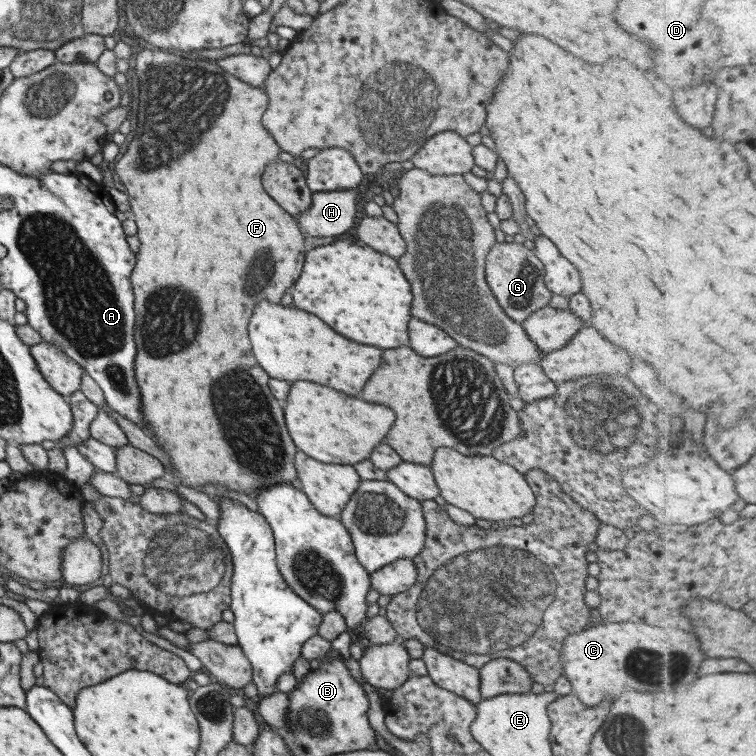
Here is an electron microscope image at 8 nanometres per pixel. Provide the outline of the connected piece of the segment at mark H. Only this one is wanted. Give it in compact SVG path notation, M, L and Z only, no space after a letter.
M358 187L353 190L333 190L312 193L308 210L297 215L297 224L307 236L327 238L338 236L355 226L355 199Z

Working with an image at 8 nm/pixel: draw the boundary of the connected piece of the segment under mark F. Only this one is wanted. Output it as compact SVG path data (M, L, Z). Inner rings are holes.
M141 47L135 54L135 73L139 81L139 97L137 97L138 113L135 116L135 132L131 141L121 157L115 161L113 172L117 174L119 183L124 187L128 196L129 215L134 220L137 231L139 248L135 253L135 262L131 269L131 286L135 296L135 326L133 326L133 340L137 346L137 354L133 361L133 372L135 382L141 394L139 401L140 416L142 422L146 423L148 435L155 442L155 445L167 456L167 460L173 466L170 475L165 471L166 477L170 478L176 485L202 492L204 485L218 485L223 489L243 492L243 494L257 493L257 490L273 487L279 483L285 485L295 481L296 473L293 466L293 442L285 432L283 426L283 414L279 402L269 394L267 388L267 374L255 364L253 358L239 358L239 356L251 356L249 352L249 340L247 340L247 322L253 310L253 306L261 300L277 304L285 290L297 280L302 269L304 251L303 236L295 223L295 218L286 214L278 204L275 204L261 188L259 176L269 160L275 161L280 151L279 146L271 134L261 124L261 115L267 107L267 94L264 88L253 88L245 82L241 82L222 70L213 61L203 58L194 58L172 51L166 52L162 49ZM187 298L197 298L199 308L207 308L207 314L187 314Z

